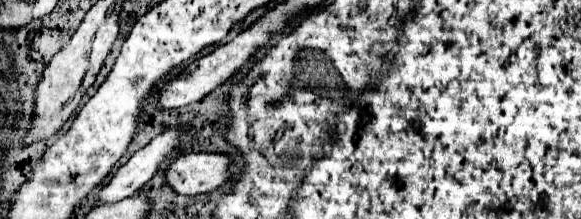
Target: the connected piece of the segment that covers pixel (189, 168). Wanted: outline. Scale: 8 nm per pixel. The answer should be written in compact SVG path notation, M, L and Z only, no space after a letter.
M225 152L185 154L167 168L167 184L185 196L207 194L231 180L231 156Z

